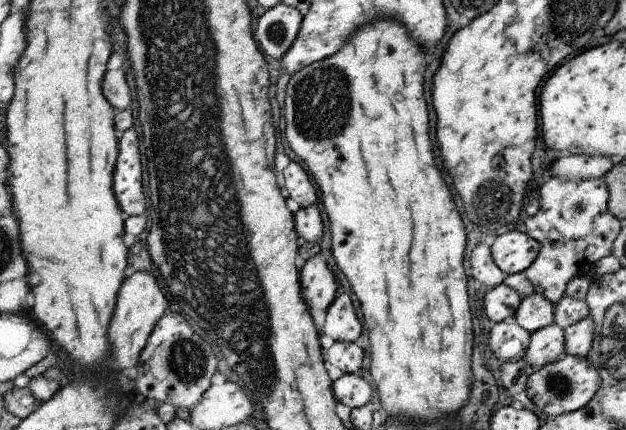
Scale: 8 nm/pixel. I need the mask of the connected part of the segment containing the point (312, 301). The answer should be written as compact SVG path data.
M319 256L307 260L301 272L301 282L305 282L305 286L302 286L305 290L303 298L309 304L309 308L327 311L337 296L337 282L327 262Z

